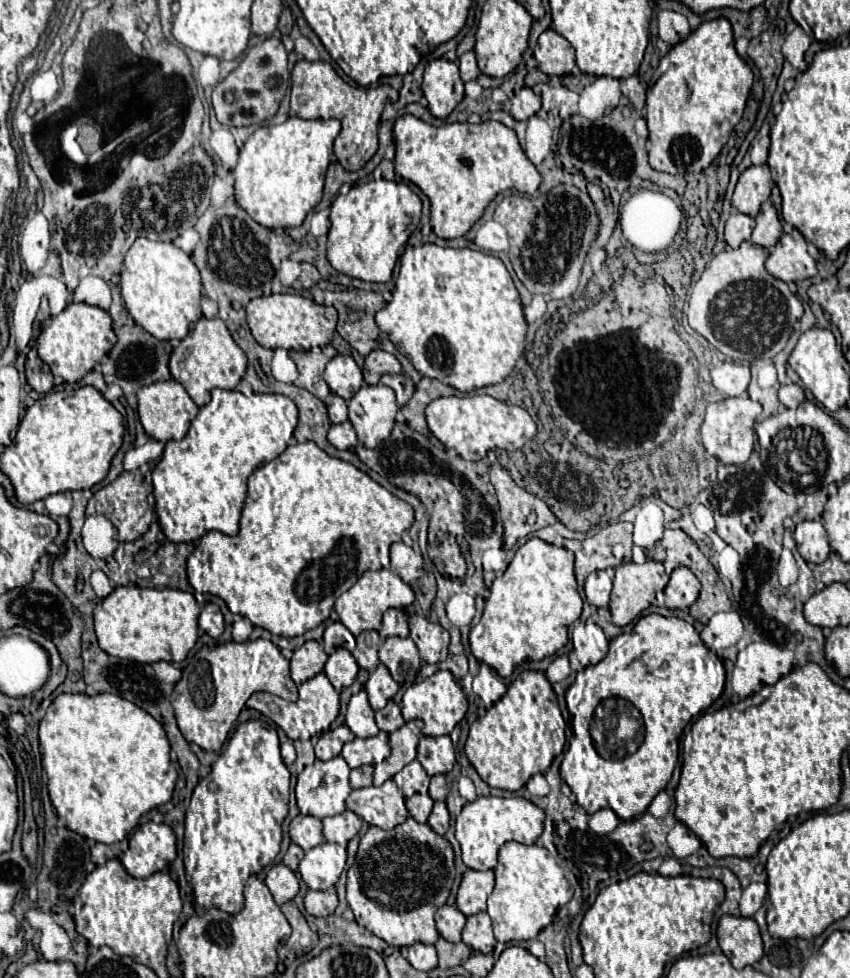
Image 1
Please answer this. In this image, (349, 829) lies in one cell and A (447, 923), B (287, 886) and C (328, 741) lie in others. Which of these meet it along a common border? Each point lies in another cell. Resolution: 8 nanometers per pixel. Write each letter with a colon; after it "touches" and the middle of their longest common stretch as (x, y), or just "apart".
A: apart
B: apart
C: apart

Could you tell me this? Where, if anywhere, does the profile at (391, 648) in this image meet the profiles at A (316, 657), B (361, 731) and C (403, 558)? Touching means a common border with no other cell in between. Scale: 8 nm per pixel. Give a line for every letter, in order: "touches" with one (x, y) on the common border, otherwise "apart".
A: apart
B: apart
C: apart

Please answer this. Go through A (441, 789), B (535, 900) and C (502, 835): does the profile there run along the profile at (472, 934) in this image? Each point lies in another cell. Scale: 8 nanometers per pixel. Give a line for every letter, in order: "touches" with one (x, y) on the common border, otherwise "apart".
A: apart
B: touches (491, 925)
C: apart

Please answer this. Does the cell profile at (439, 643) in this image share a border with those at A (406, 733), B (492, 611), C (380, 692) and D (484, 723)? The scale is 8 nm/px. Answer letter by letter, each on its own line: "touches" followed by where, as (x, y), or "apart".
A: apart
B: apart
C: apart
D: apart

